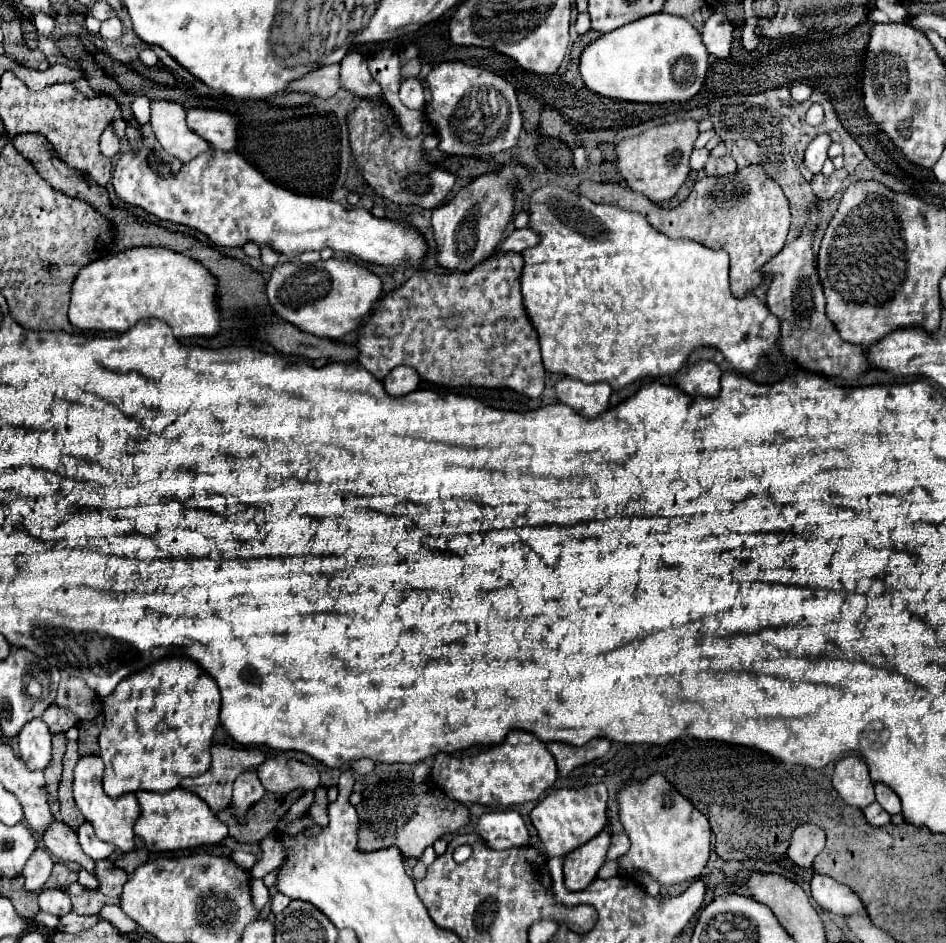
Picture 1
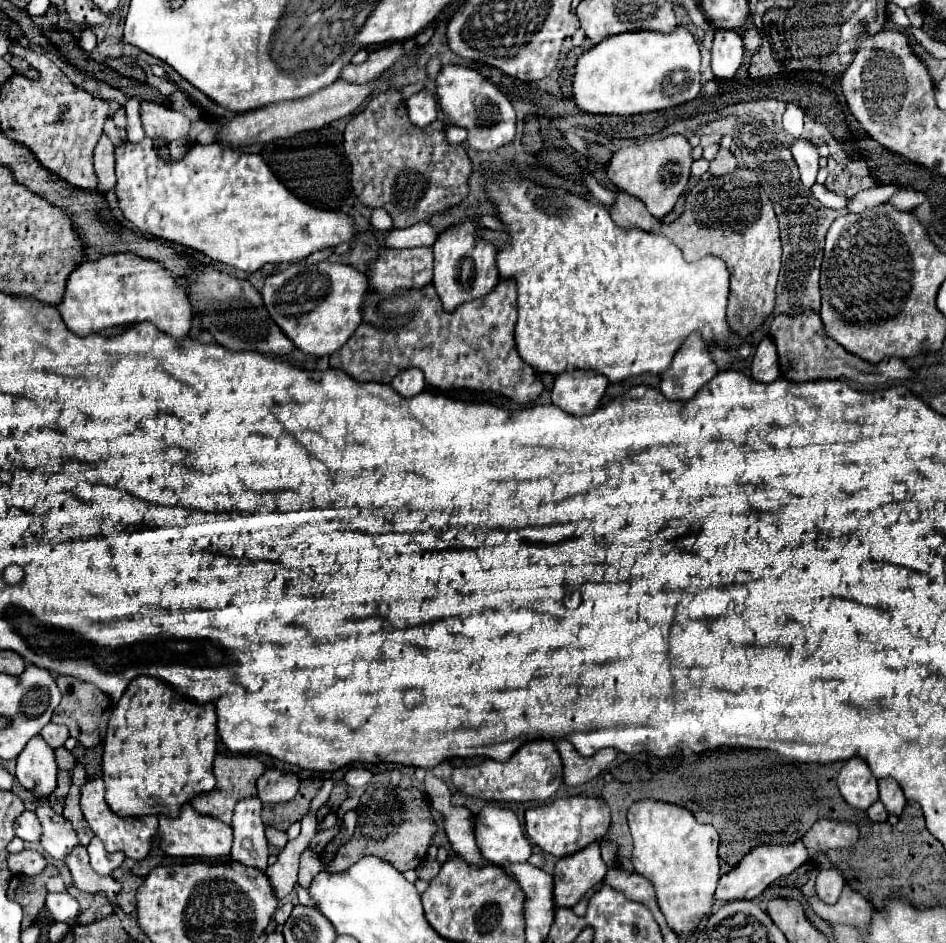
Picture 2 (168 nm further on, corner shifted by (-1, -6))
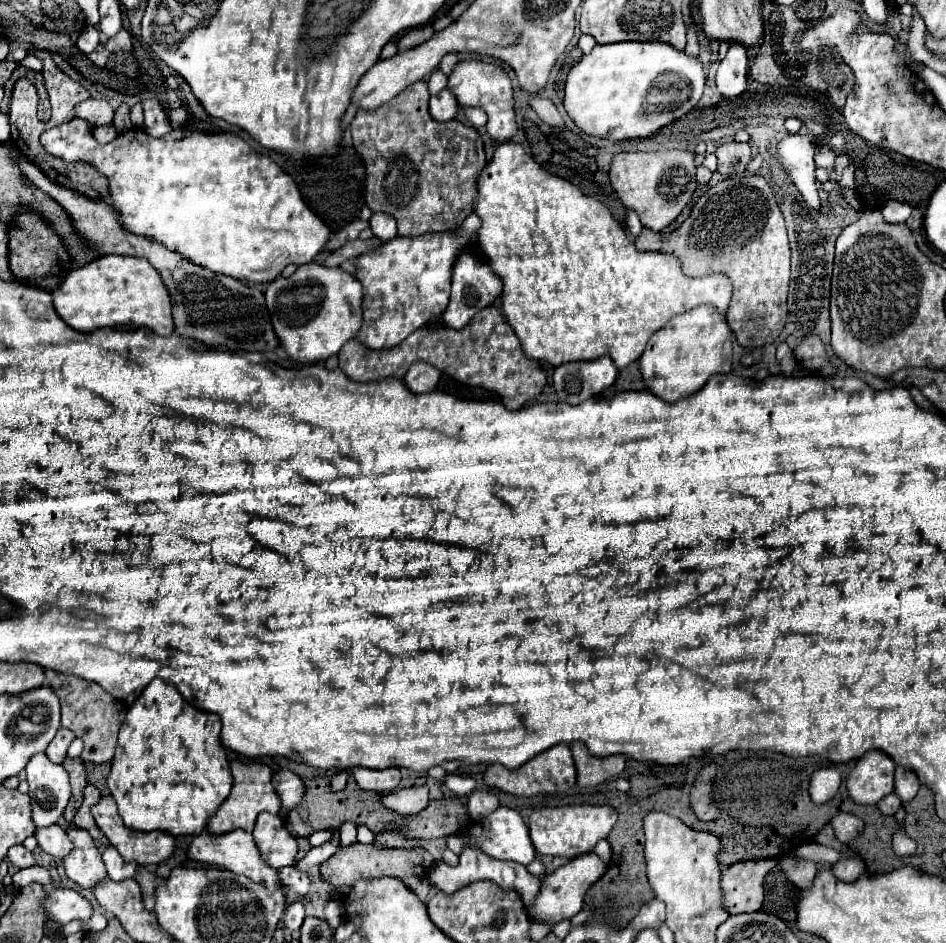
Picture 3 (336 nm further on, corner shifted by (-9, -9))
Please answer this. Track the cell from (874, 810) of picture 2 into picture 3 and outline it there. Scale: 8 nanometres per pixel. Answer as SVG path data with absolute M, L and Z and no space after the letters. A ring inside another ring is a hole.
M890 793L890 795L886 795L882 801L878 801L878 809L880 809L884 815L894 815L894 813L900 809L900 805L902 805L902 801L900 801L900 797L898 797L896 793Z

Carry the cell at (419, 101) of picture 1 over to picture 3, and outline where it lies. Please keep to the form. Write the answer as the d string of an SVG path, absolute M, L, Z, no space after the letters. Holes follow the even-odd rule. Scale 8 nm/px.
M450 89L440 91L438 95L430 97L430 115L436 121L450 121L458 115L458 101L454 101L454 93L450 93Z

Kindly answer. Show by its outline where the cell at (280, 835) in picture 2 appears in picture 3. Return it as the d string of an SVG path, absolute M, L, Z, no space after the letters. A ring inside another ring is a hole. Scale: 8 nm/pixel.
M280 769L278 773L274 773L272 783L274 783L276 793L282 799L282 811L280 811L280 815L284 817L304 797L304 783L290 769Z

